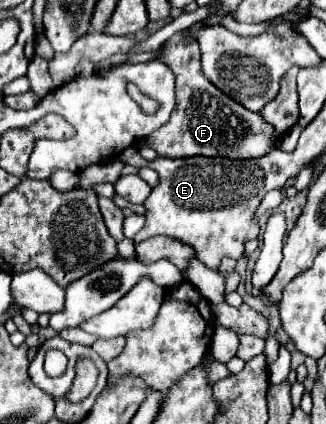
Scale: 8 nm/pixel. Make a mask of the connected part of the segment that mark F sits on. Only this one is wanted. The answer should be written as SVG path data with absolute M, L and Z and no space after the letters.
M197 21L187 31L173 35L161 49L157 57L167 65L175 75L175 93L177 103L171 113L171 119L157 131L153 131L143 145L155 149L165 157L231 157L231 159L255 159L267 155L275 143L271 139L273 127L265 123L259 113L247 111L243 105L233 101L229 95L219 91L201 69L201 51L197 45L197 33L205 29L205 21Z

